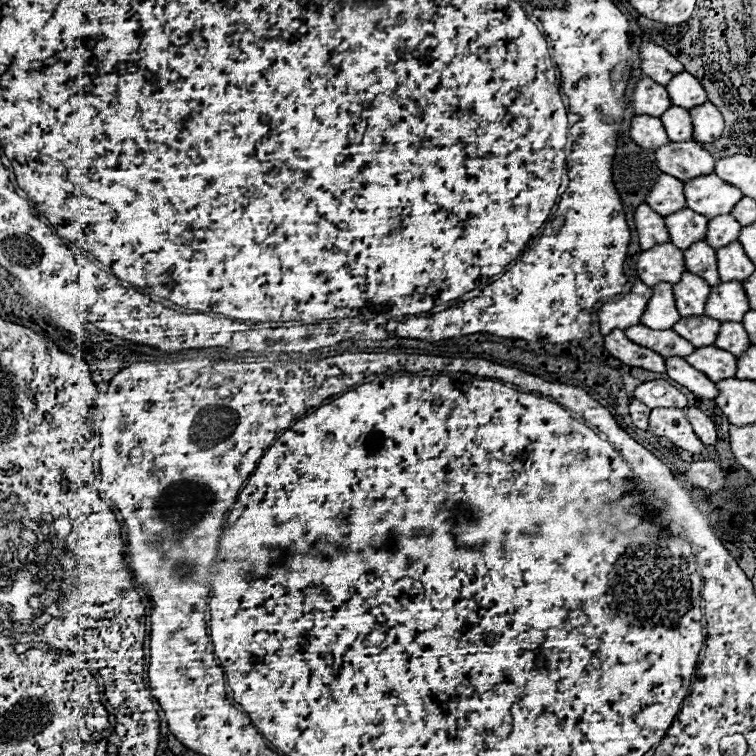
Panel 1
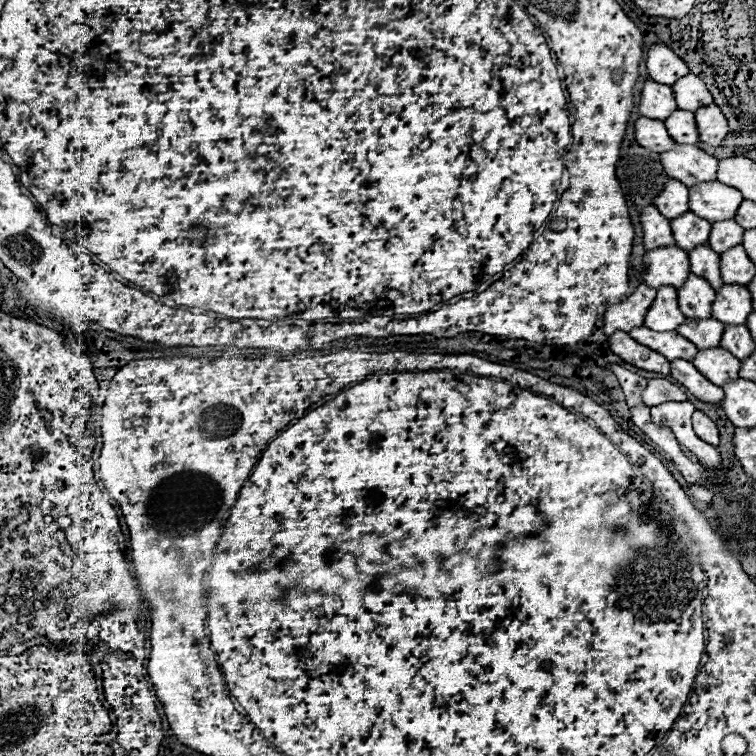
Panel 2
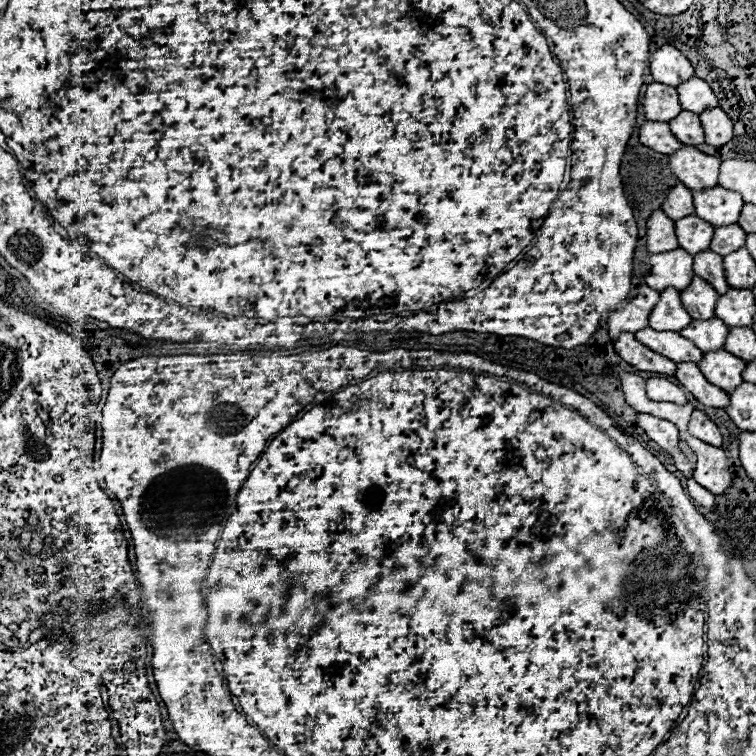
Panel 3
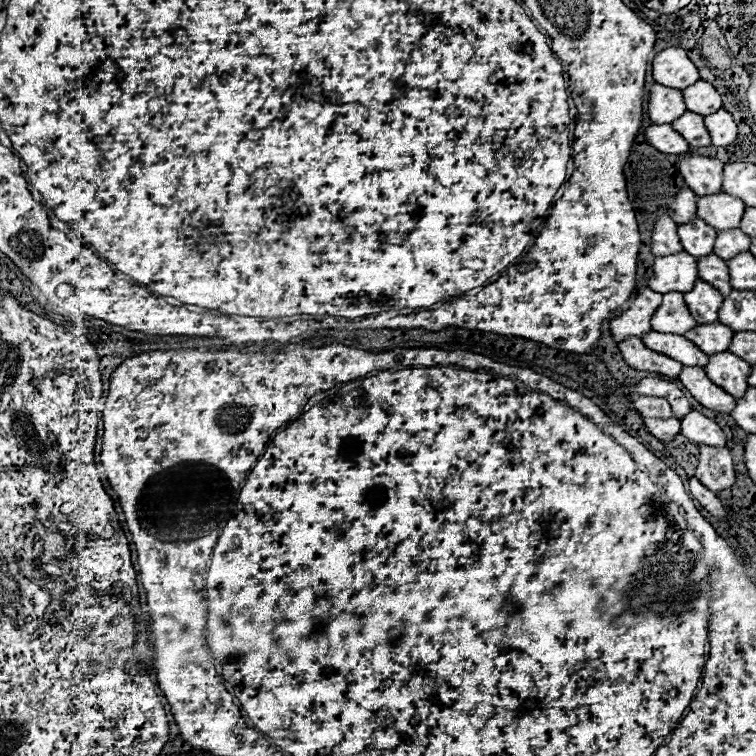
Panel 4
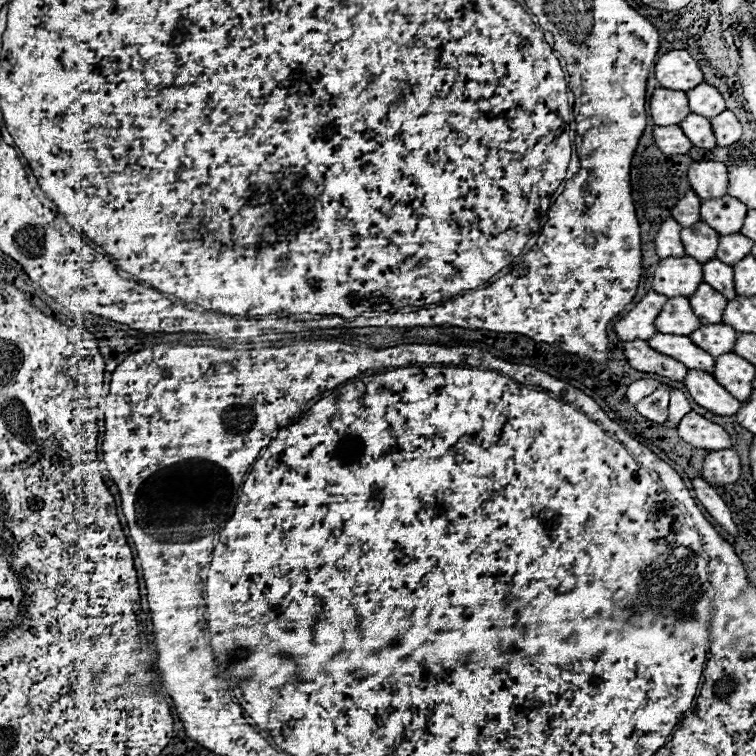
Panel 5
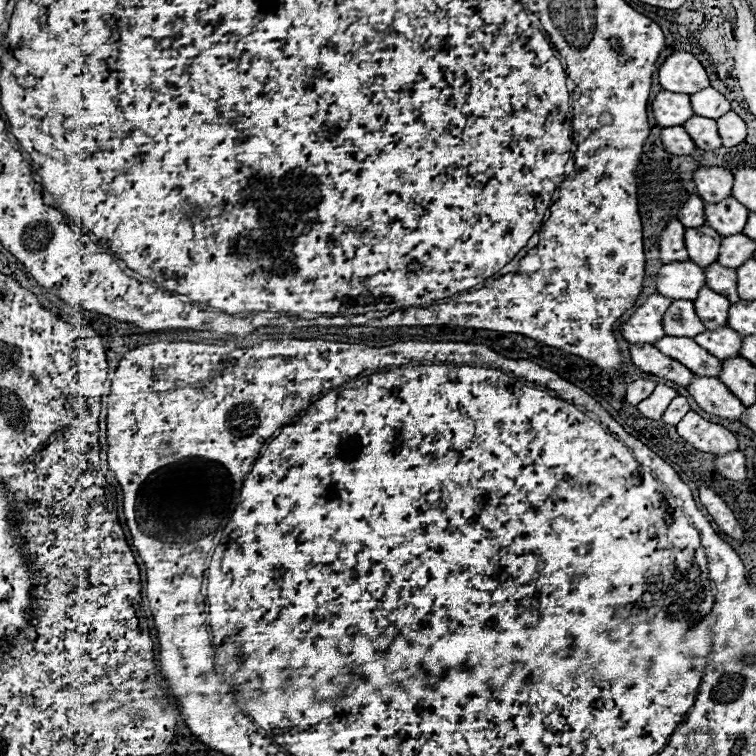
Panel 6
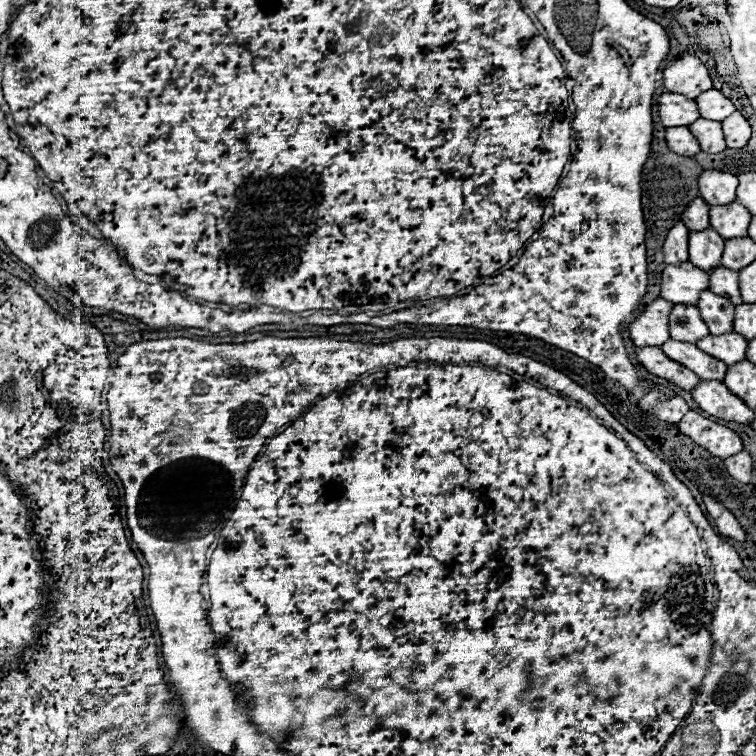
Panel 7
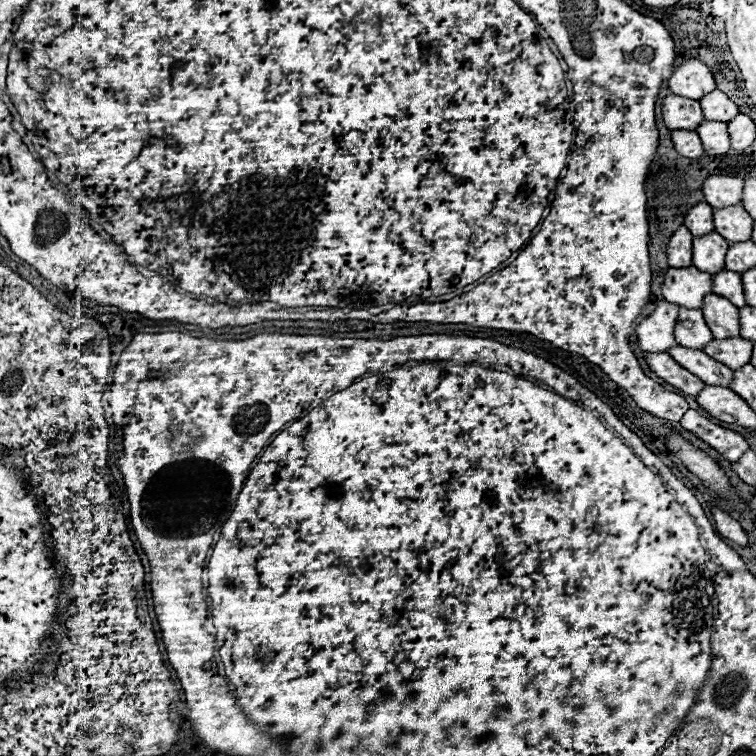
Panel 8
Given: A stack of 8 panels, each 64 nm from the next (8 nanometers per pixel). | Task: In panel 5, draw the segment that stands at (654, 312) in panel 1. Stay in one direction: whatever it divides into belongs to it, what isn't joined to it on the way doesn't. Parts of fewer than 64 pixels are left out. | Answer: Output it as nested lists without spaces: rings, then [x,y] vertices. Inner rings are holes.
[[[670,298],[658,316],[658,330],[664,334],[690,336],[702,324],[698,316],[692,312],[690,302],[686,298]]]

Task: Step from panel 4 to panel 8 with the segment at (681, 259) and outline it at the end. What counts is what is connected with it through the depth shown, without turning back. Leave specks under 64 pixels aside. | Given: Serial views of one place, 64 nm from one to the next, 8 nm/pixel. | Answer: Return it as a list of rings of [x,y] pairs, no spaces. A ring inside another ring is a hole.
[[[694,266],[668,268],[662,292],[670,304],[698,310],[702,308],[704,296],[712,294],[712,274],[700,272]]]

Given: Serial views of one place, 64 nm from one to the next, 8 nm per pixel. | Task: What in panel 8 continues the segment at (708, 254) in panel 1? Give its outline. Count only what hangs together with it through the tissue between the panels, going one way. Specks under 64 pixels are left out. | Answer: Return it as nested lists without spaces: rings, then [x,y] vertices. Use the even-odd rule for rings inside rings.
[[[722,270],[722,272],[714,274],[714,294],[728,298],[738,308],[746,306],[742,278],[740,278],[740,274],[734,274],[730,270]]]

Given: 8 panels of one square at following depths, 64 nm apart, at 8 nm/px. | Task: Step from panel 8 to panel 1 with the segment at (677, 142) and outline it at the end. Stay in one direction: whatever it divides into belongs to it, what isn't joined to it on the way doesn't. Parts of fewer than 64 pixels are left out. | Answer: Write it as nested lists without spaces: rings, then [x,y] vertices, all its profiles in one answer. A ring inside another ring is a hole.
[[[634,116],[630,124],[630,136],[634,142],[638,142],[638,146],[652,150],[670,142],[670,138],[666,138],[666,130],[662,130],[660,118],[654,116]]]

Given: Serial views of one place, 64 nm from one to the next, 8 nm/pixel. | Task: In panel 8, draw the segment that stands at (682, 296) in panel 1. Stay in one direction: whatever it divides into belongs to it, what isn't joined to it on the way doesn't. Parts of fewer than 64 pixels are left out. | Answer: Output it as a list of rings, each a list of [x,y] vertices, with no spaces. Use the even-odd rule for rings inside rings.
[[[708,294],[704,298],[702,306],[704,318],[708,328],[712,330],[716,340],[726,340],[726,338],[738,338],[740,330],[740,318],[738,318],[738,308],[732,302],[726,302],[726,298]]]

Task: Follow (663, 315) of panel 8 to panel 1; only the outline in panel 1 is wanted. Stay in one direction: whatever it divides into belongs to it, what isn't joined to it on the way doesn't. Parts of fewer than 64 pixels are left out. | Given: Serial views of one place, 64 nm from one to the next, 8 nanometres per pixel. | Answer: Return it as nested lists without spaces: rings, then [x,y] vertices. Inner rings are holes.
[[[636,282],[632,286],[632,292],[626,294],[618,302],[608,302],[600,308],[598,318],[600,318],[600,332],[606,336],[614,328],[626,330],[630,326],[640,324],[640,316],[646,310],[646,304],[652,298],[652,288],[646,286],[644,282]]]

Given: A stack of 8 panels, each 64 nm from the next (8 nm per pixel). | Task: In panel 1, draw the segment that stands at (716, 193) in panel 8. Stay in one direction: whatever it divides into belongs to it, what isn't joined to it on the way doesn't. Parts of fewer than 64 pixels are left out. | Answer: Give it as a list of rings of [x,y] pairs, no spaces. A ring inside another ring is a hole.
[[[670,142],[654,150],[660,170],[682,182],[714,172],[716,160],[698,142]]]

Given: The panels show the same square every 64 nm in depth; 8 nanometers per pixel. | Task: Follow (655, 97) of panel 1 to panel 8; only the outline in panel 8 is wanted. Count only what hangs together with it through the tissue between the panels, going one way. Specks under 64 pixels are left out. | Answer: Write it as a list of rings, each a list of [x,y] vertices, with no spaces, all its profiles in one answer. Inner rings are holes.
[[[670,94],[662,100],[662,118],[670,130],[696,130],[704,122],[698,100]]]

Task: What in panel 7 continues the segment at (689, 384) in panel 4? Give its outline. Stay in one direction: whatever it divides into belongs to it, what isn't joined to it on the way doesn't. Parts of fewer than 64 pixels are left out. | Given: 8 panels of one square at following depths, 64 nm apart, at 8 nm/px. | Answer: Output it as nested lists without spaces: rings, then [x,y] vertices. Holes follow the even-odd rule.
[[[702,380],[694,388],[692,396],[704,412],[720,420],[738,424],[750,424],[754,420],[754,410],[748,408],[736,394],[732,394],[724,382]]]

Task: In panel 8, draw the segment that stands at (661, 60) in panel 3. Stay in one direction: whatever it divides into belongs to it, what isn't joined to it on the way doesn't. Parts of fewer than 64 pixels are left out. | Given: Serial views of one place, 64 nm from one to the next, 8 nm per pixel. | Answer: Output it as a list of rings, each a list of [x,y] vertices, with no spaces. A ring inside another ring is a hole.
[[[696,58],[680,64],[674,70],[672,78],[668,80],[668,86],[674,94],[690,98],[690,100],[698,100],[698,98],[702,98],[702,94],[716,90],[716,82],[714,82],[712,72],[708,70],[706,64],[702,64]]]

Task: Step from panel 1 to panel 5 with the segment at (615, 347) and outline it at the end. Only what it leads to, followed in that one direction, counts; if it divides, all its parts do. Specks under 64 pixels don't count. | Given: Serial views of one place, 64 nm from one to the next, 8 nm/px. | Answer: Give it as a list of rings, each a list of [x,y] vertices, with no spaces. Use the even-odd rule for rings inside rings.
[[[644,340],[624,342],[624,354],[632,368],[640,372],[654,372],[658,376],[666,376],[670,380],[682,382],[686,378],[688,368],[682,362],[676,362],[674,358],[668,358],[648,346]]]

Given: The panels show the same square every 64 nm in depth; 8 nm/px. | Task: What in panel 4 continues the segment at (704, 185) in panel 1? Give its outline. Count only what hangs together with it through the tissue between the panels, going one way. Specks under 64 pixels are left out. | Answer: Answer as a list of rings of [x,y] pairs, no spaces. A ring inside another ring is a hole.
[[[726,192],[698,198],[698,218],[702,218],[706,224],[716,228],[718,232],[740,228],[744,210],[746,206],[742,206],[742,200]]]

